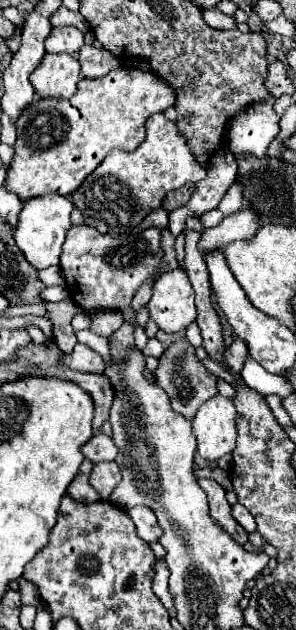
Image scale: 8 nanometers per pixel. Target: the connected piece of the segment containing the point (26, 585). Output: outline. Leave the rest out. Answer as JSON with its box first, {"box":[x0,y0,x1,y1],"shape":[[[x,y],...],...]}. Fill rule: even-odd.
{"box":[17,577,40,605],"shape":[[[23,577],[18,578],[17,582],[19,584],[19,591],[21,592],[22,605],[35,605],[37,601],[40,603],[40,600],[38,600],[38,589],[33,583]]]}

